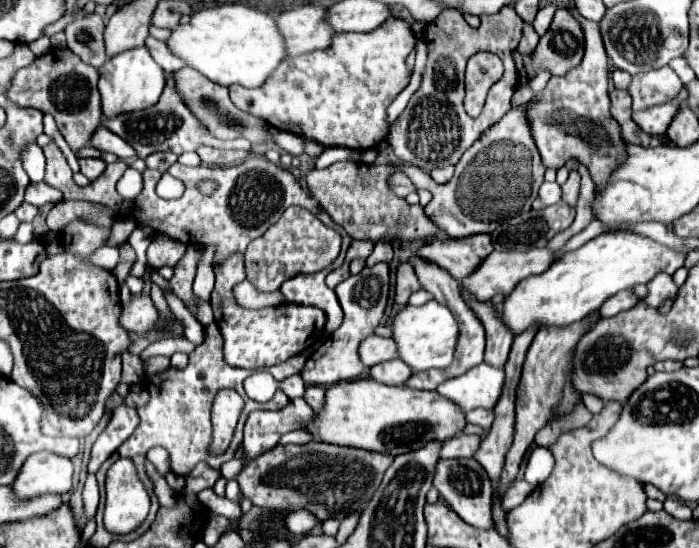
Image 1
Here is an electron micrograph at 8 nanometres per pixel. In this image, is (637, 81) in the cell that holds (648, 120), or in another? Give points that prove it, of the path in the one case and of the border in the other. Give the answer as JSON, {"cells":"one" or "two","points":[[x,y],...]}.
{"cells":"two","points":[[633,112],[672,102],[680,97],[680,91],[685,87]]}

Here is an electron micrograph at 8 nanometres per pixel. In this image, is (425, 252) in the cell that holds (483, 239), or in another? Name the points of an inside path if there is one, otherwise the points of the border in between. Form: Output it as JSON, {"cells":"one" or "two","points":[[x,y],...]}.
{"cells":"one","points":[[454,251]]}

